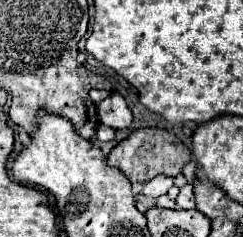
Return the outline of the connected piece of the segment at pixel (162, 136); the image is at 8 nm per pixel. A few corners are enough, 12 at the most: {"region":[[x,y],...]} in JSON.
{"region":[[167,130],[131,132],[107,164],[131,182],[177,176],[189,148]]}

